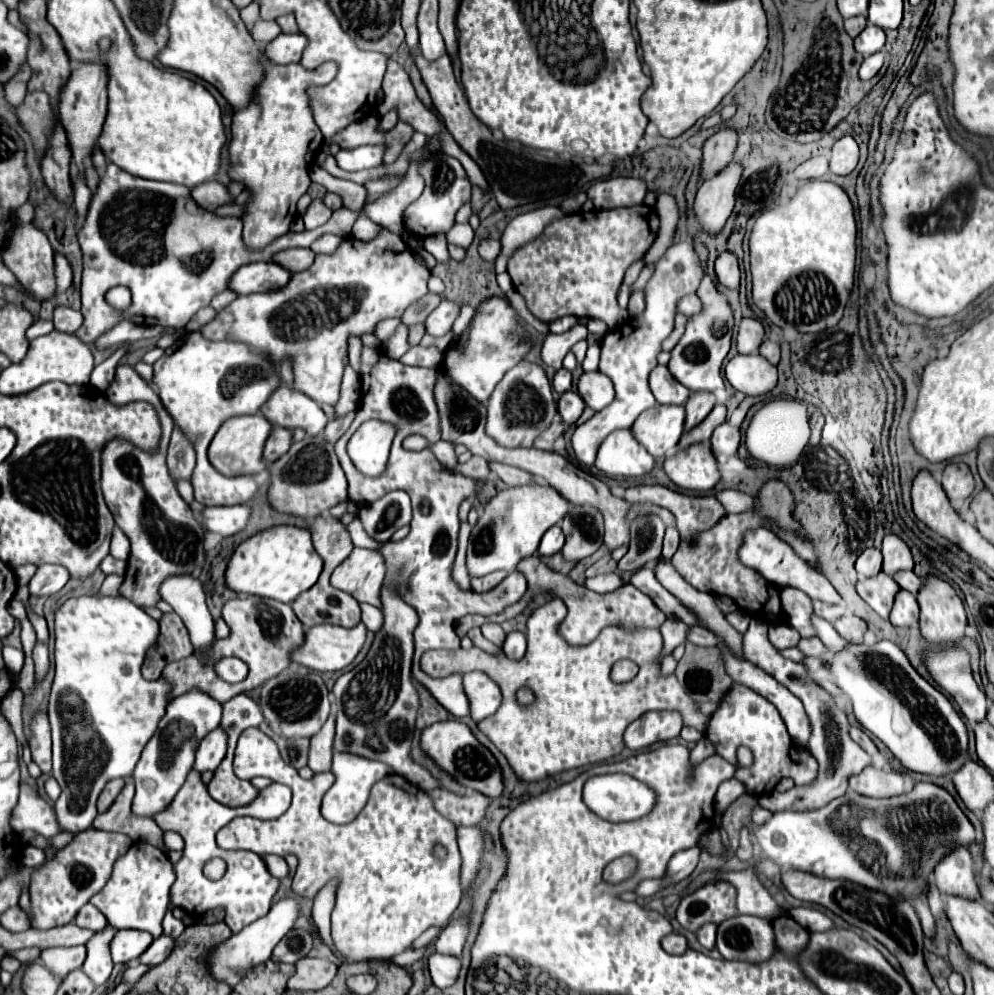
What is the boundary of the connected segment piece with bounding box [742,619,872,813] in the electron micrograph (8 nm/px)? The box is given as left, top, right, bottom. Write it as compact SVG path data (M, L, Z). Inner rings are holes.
M752 619L748 631L744 633L742 639L742 655L746 661L758 665L760 669L764 669L768 675L772 675L776 681L780 681L784 687L788 687L802 703L806 709L806 715L810 719L810 727L812 727L812 735L808 741L808 751L816 757L820 771L818 771L818 779L810 785L810 787L792 787L790 791L772 791L772 813L776 811L810 811L810 809L818 809L824 807L826 803L830 803L836 797L842 797L846 793L848 787L848 777L862 771L866 765L872 763L870 755L858 747L850 735L848 735L848 719L844 715L842 709L838 709L838 705L834 703L834 699L822 689L818 687L810 675L806 673L802 663L794 663L790 659L784 659L768 641L768 623L760 621L760 619Z

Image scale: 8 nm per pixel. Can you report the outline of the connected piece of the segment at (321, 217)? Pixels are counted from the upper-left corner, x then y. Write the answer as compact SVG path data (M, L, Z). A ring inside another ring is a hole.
M314 199L304 215L304 225L306 225L306 229L316 229L316 227L324 225L330 219L330 215L332 215L332 211L320 199Z

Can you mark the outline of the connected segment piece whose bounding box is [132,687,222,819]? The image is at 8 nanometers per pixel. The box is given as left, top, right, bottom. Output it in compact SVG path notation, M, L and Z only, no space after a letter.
M192 687L188 693L174 697L168 707L166 715L160 719L158 729L154 737L148 741L148 745L142 751L142 757L134 769L134 783L136 783L136 795L132 803L132 813L136 817L154 817L156 813L164 811L182 783L186 781L186 775L192 771L194 763L194 751L198 743L218 727L222 717L222 705L200 691L198 687Z

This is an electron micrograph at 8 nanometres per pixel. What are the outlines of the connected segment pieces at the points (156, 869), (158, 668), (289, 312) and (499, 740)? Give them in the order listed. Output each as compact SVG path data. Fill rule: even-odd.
M136 841L126 855L116 859L108 883L90 899L90 903L106 915L114 929L138 929L148 931L152 937L160 937L162 919L170 905L170 887L174 881L176 873L168 855L150 843Z
M166 613L160 619L160 635L158 635L154 647L150 647L146 653L146 659L142 665L142 675L148 681L156 681L168 663L190 657L192 653L194 653L194 649L190 645L188 631L186 631L182 619L176 613Z
M388 229L382 231L382 237L362 243L352 237L342 243L342 247L334 255L318 255L314 267L310 271L294 273L290 283L282 291L270 291L270 293L250 293L238 297L238 303L232 303L226 307L226 311L220 311L216 319L208 325L204 325L200 331L210 341L218 339L242 339L244 343L250 343L252 347L258 347L260 351L270 351L274 359L292 357L294 361L294 389L302 391L316 403L328 403L336 405L340 399L340 383L342 383L342 371L348 363L348 349L346 339L348 335L364 335L372 333L374 325L380 319L386 317L400 317L404 309L414 303L414 299L420 299L428 293L426 281L430 277L430 271L414 261L414 253L406 247L400 235L390 233Z
M552 599L546 605L534 609L534 613L528 619L528 651L520 661L510 661L504 655L488 655L478 647L472 647L470 651L458 649L454 653L448 651L428 651L422 655L422 669L428 675L450 675L454 671L484 671L488 677L492 677L498 687L502 689L504 701L500 705L500 709L478 723L478 729L482 733L488 735L488 739L506 755L510 767L514 769L514 773L518 777L522 777L524 781L540 781L552 773L560 773L564 769L570 767L584 767L596 761L606 761L614 755L618 755L622 751L622 733L624 729L636 721L640 715L644 715L646 711L663 711L668 709L676 709L682 711L682 719L684 725L692 725L698 731L704 731L708 725L708 717L702 715L696 709L696 703L682 691L682 685L676 679L675 674L670 677L662 677L660 675L660 665L656 663L656 657L660 653L662 647L662 635L660 631L638 631L638 635L630 635L628 631L622 631L618 627L606 627L602 635L598 635L590 645L584 647L572 647L570 643L564 641L564 637L560 635L560 625L566 617L566 607L560 599ZM620 659L630 659L634 663L640 665L638 675L632 681L626 683L612 683L606 687L594 687L594 683L584 683L584 681L612 681L610 679L610 671L612 665ZM520 687L530 687L536 695L536 703L528 705L528 707L520 707L516 703L516 691Z

